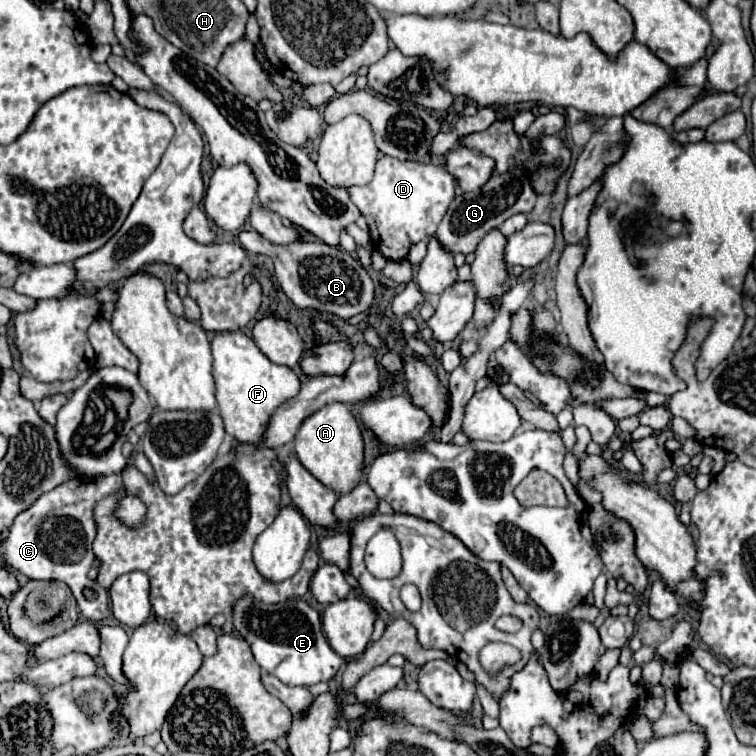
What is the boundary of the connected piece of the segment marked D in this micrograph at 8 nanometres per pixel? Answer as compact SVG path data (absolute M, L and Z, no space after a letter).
M383 155L377 161L375 175L367 185L353 185L347 189L351 201L367 219L371 241L379 253L389 261L403 261L409 247L433 237L441 223L441 201L455 199L455 177L445 169L445 161L411 163Z

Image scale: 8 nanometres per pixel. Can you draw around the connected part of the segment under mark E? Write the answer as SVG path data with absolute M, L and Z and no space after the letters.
M245 595L235 603L231 619L237 633L249 641L261 669L291 687L331 681L343 663L343 659L331 651L327 639L323 637L319 613L303 599L287 599L283 603L265 605L251 599L251 595Z

